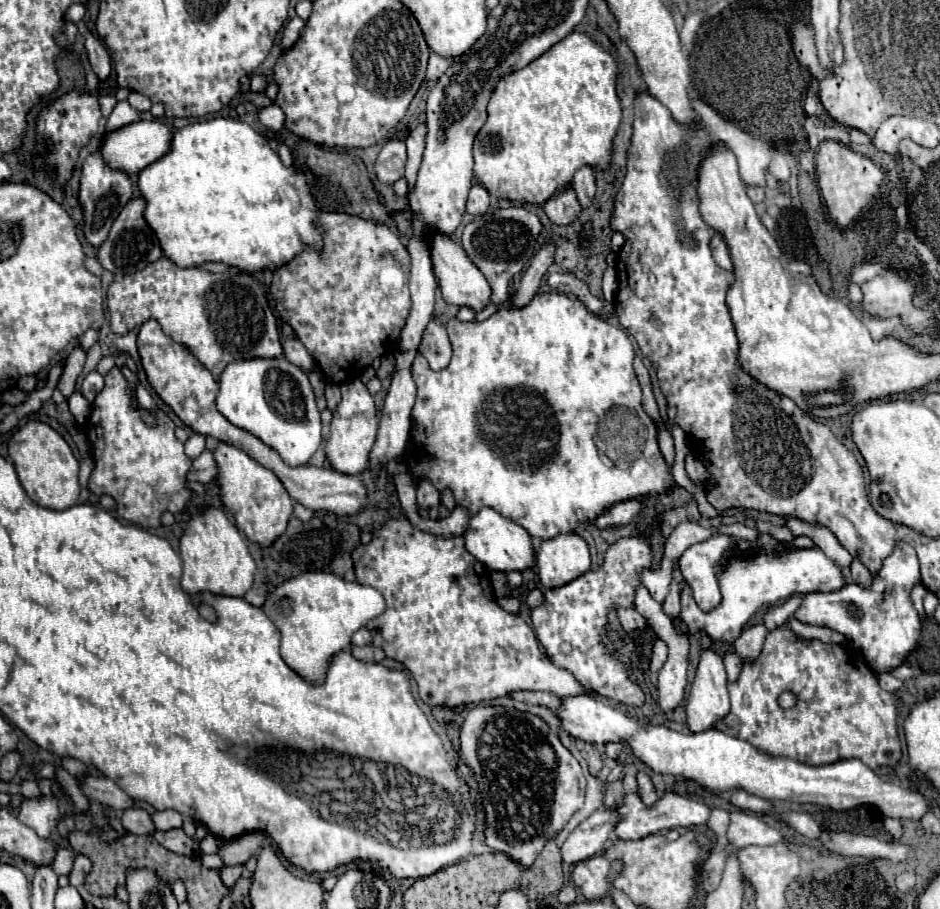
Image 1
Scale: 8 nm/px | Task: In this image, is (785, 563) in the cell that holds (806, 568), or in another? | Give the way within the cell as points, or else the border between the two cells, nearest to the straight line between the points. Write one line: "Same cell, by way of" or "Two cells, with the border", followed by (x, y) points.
Same cell, by way of (796, 566)

